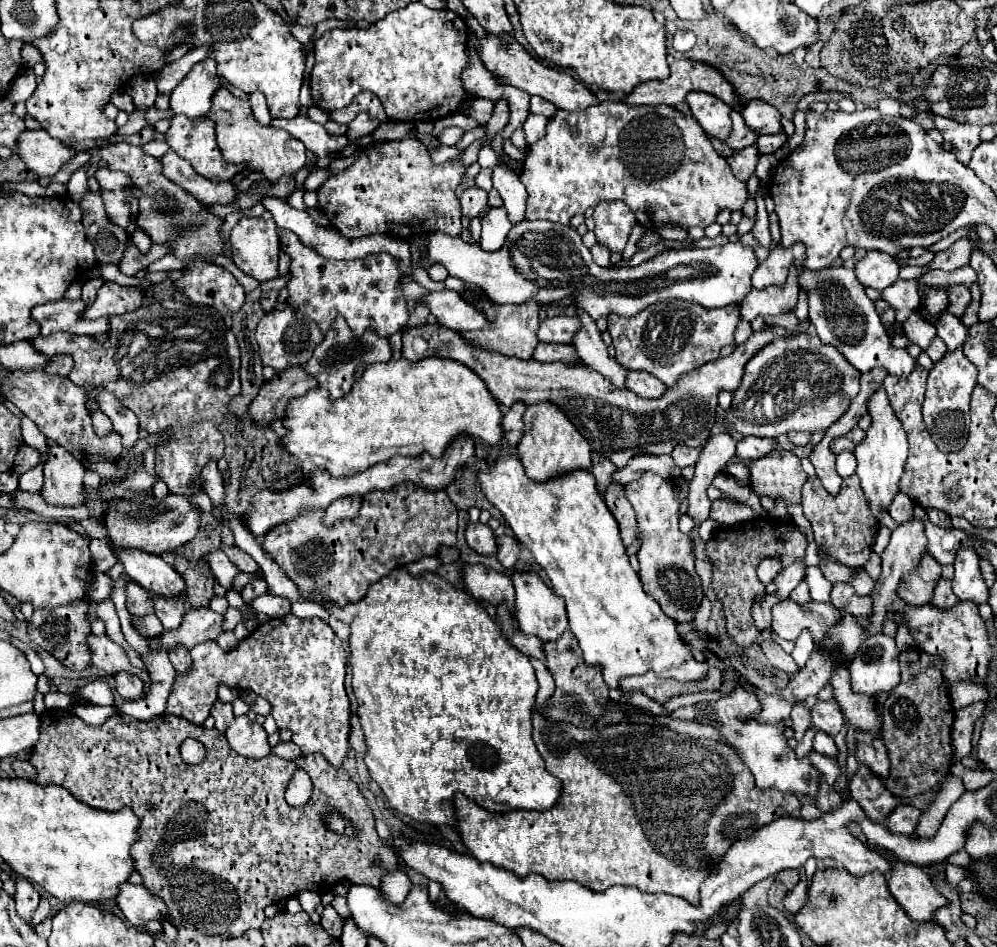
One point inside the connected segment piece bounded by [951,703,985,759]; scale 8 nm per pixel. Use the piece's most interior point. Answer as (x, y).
(964, 718)

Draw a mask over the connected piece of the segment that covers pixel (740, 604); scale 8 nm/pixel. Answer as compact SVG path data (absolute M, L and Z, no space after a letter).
M753 519L739 527L723 527L717 535L707 543L707 555L713 563L713 589L723 603L723 611L727 617L727 633L733 643L741 647L749 647L757 641L757 627L751 617L751 603L761 595L763 583L757 579L757 565L765 557L783 559L783 567L789 567L793 561L801 561L805 557L807 537L791 523L779 519Z

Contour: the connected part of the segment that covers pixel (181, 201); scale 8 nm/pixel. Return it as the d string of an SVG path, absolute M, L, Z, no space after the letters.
M117 143L103 149L87 149L89 155L99 155L103 163L107 163L109 169L129 173L133 179L133 185L141 191L141 215L137 217L137 227L145 229L145 233L151 237L153 243L167 243L171 247L171 253L177 259L201 253L201 255L219 255L223 247L223 239L219 235L219 229L223 221L215 215L211 215L193 195L189 195L185 189L177 187L165 175L161 175L161 163L155 157L149 157L143 153L141 147L129 145L129 143Z

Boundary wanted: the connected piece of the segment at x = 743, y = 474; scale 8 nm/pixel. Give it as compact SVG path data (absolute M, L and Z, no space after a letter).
M733 461L733 463L729 463L729 465L727 465L727 473L733 475L735 479L747 479L747 477L749 477L749 471L747 471L747 467L745 467L743 461Z

